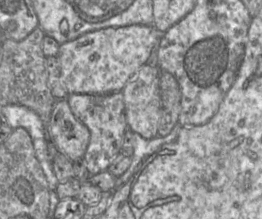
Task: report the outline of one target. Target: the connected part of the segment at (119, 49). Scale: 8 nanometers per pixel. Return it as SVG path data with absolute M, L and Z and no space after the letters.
M136 24L91 31L61 44L56 57L67 93L104 95L121 92L130 78L154 56L159 38L154 26Z

